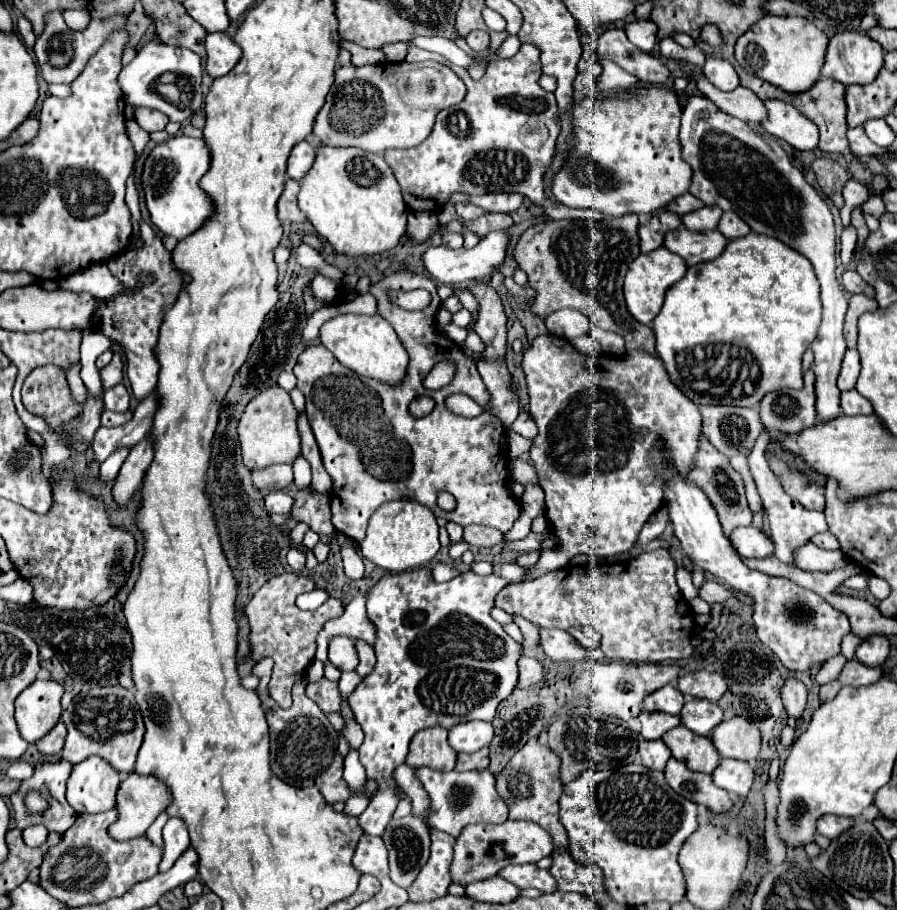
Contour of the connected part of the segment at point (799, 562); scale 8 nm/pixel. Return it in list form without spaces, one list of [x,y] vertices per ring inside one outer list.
[[[812,542],[795,550],[795,566],[803,570],[835,570],[843,568],[847,558],[841,550],[829,551]]]

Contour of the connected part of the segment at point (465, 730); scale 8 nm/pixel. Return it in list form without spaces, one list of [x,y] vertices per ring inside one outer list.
[[[467,722],[449,730],[449,744],[455,752],[477,752],[493,740],[491,722]]]

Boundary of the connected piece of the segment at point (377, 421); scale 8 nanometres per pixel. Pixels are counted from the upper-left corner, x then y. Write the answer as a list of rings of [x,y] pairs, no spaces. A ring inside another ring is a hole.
[[[399,268],[397,272],[371,284],[369,292],[377,300],[377,314],[391,322],[409,354],[407,378],[403,378],[403,384],[399,384],[399,388],[391,388],[391,384],[361,378],[341,366],[323,344],[309,344],[293,368],[297,388],[307,400],[307,418],[319,444],[323,464],[335,482],[335,488],[329,494],[333,514],[331,522],[335,530],[359,544],[365,538],[371,514],[383,502],[403,498],[405,492],[413,500],[431,508],[437,518],[453,520],[459,526],[491,526],[507,534],[521,516],[521,504],[511,492],[511,476],[507,470],[507,434],[501,420],[489,412],[491,394],[477,372],[475,360],[437,330],[435,316],[441,308],[437,284],[425,274]],[[387,288],[403,292],[425,288],[433,300],[421,312],[407,312],[387,300]],[[441,360],[453,360],[457,364],[457,374],[451,382],[455,386],[427,390],[423,380]],[[453,392],[471,396],[483,408],[483,414],[463,418],[449,412],[445,408],[445,398]],[[421,394],[431,396],[435,400],[435,408],[429,416],[413,418],[409,416],[407,406]],[[439,490],[447,490],[455,496],[457,508],[453,512],[443,512],[437,506],[435,500]]]

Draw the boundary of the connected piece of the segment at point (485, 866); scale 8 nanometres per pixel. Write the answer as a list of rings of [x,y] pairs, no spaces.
[[[507,820],[503,824],[471,824],[463,828],[459,842],[455,842],[455,856],[451,864],[451,876],[453,882],[459,882],[463,886],[485,880],[495,876],[501,868],[507,864],[527,864],[527,862],[539,862],[541,858],[551,854],[551,834],[545,828],[539,828],[539,824],[529,820]]]

